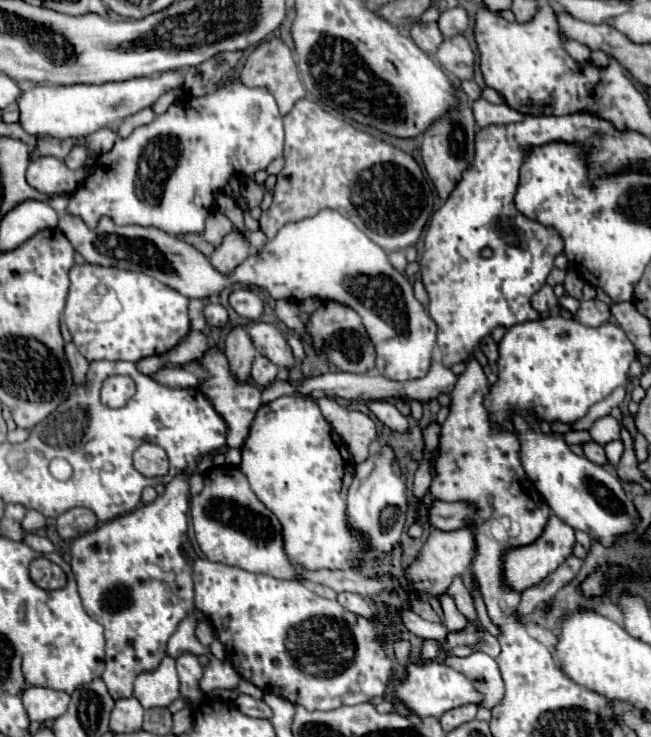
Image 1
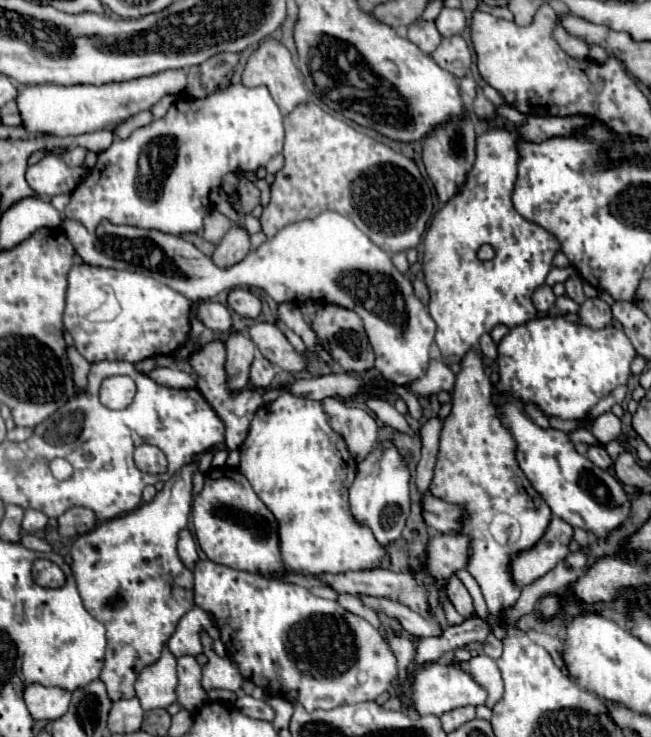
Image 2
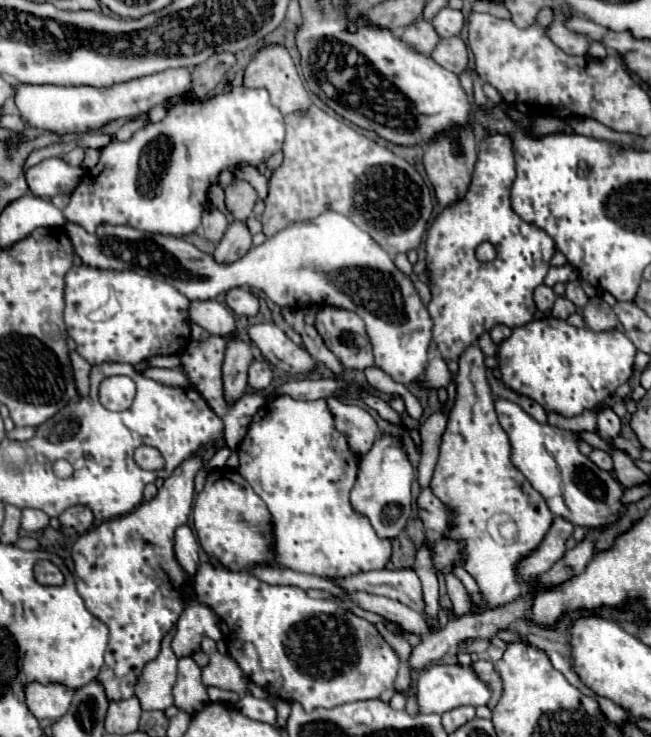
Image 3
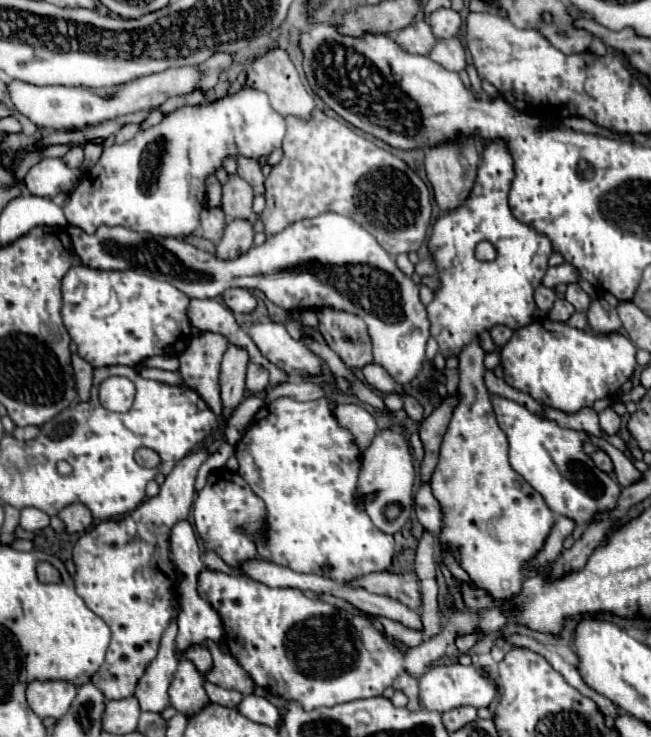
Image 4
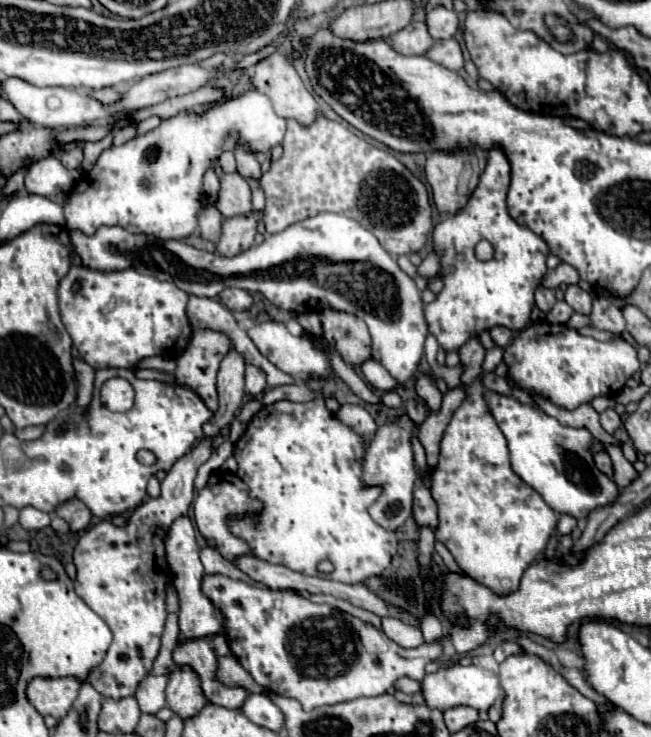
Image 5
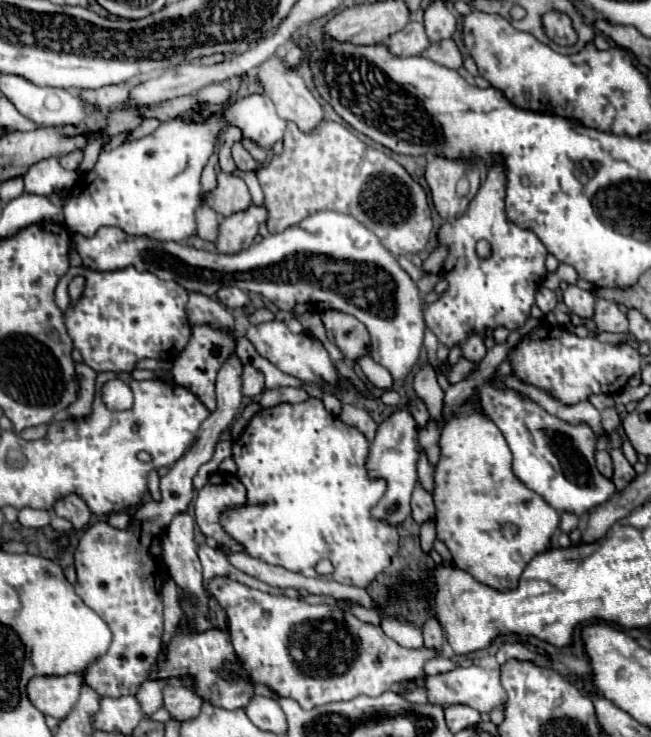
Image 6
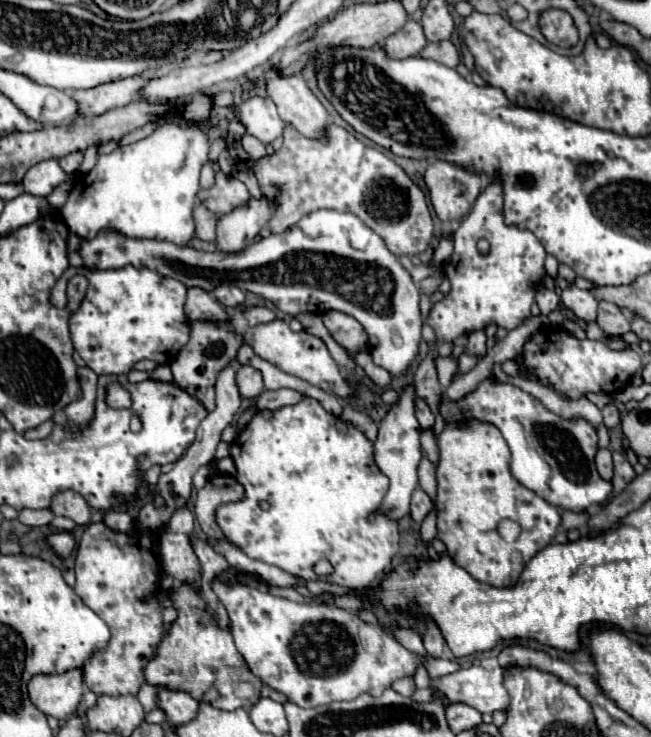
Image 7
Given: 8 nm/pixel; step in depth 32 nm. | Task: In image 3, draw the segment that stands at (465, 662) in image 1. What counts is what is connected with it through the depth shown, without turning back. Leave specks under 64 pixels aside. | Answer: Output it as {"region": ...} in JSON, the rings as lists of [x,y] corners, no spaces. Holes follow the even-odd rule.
{"region":[[[478,660],[476,664],[472,664],[472,668],[474,668],[476,674],[478,674],[484,682],[488,682],[490,688],[492,688],[492,698],[490,698],[490,702],[488,702],[488,708],[492,710],[492,708],[498,704],[498,700],[500,700],[500,692],[502,692],[500,676],[498,676],[498,672],[494,670],[494,664],[484,662],[484,660]]]}

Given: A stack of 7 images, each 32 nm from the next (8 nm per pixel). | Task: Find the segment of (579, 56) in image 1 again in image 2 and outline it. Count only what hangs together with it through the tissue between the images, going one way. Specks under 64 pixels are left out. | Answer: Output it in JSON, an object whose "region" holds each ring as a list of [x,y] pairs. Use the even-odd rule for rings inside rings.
{"region":[[[558,20],[558,24],[556,24],[552,36],[554,36],[554,40],[560,44],[560,48],[564,48],[566,54],[570,54],[570,56],[574,56],[574,58],[586,58],[586,56],[588,56],[588,44],[586,44],[584,40],[580,40],[580,38],[568,34],[568,32],[564,30],[564,26],[560,24],[560,20]]]}

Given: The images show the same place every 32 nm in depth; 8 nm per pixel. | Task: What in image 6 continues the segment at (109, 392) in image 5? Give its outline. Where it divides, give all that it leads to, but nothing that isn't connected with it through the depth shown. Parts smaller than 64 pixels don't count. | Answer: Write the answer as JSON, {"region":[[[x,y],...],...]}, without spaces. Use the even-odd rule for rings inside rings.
{"region":[[[110,380],[104,386],[104,404],[110,410],[128,410],[132,408],[132,392],[120,380]]]}

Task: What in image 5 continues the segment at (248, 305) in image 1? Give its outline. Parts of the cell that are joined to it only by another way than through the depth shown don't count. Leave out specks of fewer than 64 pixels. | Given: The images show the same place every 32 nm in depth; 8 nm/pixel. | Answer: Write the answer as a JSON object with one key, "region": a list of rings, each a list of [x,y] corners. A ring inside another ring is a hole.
{"region":[[[224,288],[224,292],[220,292],[218,296],[230,310],[246,310],[252,306],[250,294],[240,288]]]}

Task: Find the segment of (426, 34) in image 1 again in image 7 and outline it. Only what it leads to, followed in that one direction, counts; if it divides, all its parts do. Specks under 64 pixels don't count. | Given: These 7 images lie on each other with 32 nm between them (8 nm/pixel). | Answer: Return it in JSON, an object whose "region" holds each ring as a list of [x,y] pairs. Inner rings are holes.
{"region":[[[408,20],[404,28],[400,28],[400,32],[394,32],[384,44],[380,44],[380,48],[384,48],[384,52],[388,52],[388,56],[392,56],[394,60],[418,56],[424,46],[426,38],[422,26],[414,20]]]}

